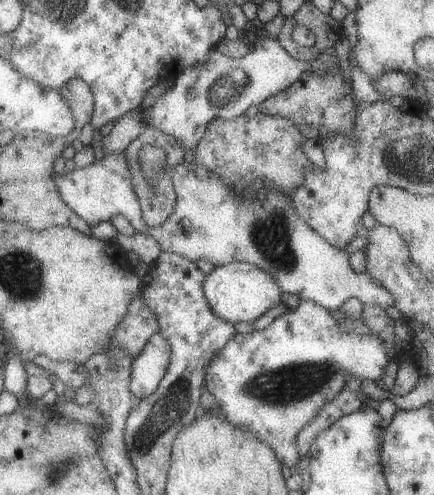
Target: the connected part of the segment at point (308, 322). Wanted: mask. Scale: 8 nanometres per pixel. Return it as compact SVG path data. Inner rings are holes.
M300 300L296 308L285 309L267 328L233 334L221 350L215 352L205 370L205 388L213 396L225 420L255 434L259 442L273 450L277 462L287 466L291 473L299 471L299 450L295 442L297 432L317 416L325 402L331 402L341 392L343 378L349 375L359 380L375 381L383 376L383 368L388 361L387 350L377 336L358 326L352 332L341 330L329 311L312 300Z

